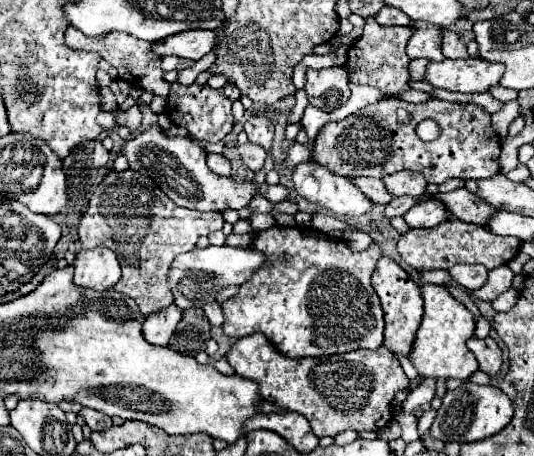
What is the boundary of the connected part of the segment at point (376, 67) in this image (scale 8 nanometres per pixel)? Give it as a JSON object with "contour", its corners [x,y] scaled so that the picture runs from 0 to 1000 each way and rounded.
{"contour":[[[691,37],[684,46],[676,86],[669,86],[654,103],[654,116],[650,116],[646,151],[654,160],[654,173],[672,186],[706,191],[728,208],[762,200],[770,169],[766,169],[764,154],[768,127],[758,116],[758,103],[762,103],[770,72],[773,72],[770,59],[706,59],[706,46],[699,37]]]}

